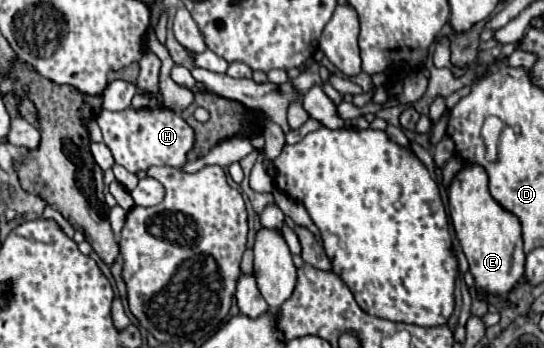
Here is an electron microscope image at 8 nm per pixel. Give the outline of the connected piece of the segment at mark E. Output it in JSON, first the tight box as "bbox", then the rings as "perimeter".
{"bbox":[449,165,525,299],"perimeter":[[[465,165],[449,187],[449,215],[469,261],[469,271],[475,279],[477,299],[487,295],[507,295],[523,277],[525,253],[521,241],[521,225],[517,217],[505,211],[487,189],[487,175],[477,165]]]}

